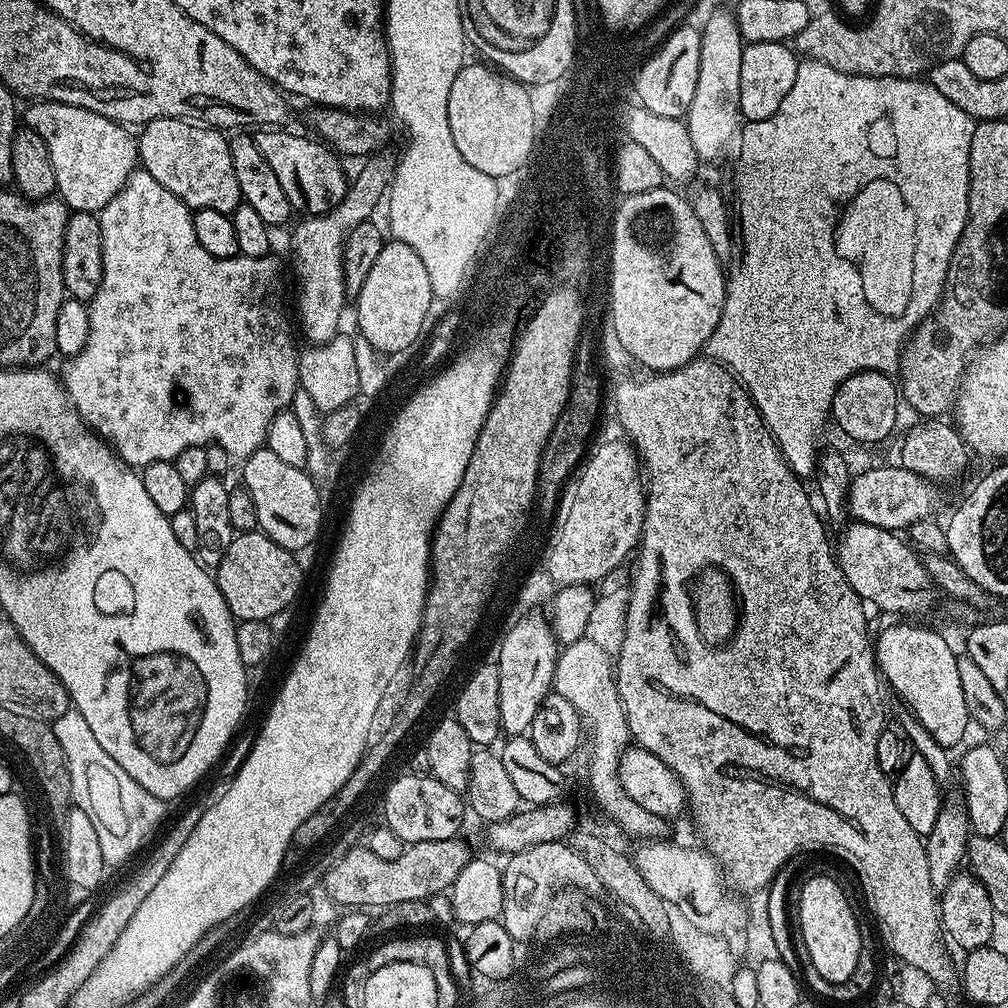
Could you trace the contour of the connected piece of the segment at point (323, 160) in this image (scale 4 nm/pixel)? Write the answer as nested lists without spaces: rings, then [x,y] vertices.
[[[260,130],[257,131],[260,133],[255,133],[254,139],[258,146],[258,154],[262,154],[262,158],[266,158],[266,163],[272,167],[274,175],[278,177],[278,182],[290,202],[293,213],[321,216],[323,212],[329,212],[334,206],[338,206],[338,202],[342,202],[342,198],[348,193],[350,183],[350,176],[344,173],[344,168],[340,165],[341,157],[329,145],[311,135],[308,135],[309,137],[295,136],[292,132],[280,131],[284,130]]]

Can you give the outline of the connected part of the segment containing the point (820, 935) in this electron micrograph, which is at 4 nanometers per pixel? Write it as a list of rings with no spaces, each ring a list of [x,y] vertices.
[[[812,876],[800,888],[798,907],[799,926],[806,950],[810,950],[810,962],[814,962],[818,974],[822,974],[826,982],[846,982],[846,978],[854,974],[866,944],[860,937],[860,924],[843,886],[832,876]]]

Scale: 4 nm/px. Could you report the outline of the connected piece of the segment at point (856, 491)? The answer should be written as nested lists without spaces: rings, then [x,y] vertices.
[[[897,466],[897,468],[868,468],[865,472],[860,472],[851,477],[848,481],[848,499],[846,501],[846,512],[849,517],[853,521],[859,522],[861,524],[869,524],[870,526],[878,526],[879,528],[884,528],[888,532],[895,532],[899,533],[901,531],[900,528],[903,530],[908,530],[912,525],[918,523],[919,520],[927,520],[929,517],[933,515],[931,513],[935,510],[936,507],[940,504],[940,492],[941,490],[935,483],[932,483],[931,480],[927,480],[926,477],[920,477],[918,474],[914,474],[909,468],[903,466]]]

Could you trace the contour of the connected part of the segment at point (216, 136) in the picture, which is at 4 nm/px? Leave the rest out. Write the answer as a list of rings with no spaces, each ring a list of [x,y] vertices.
[[[163,116],[143,125],[139,132],[138,160],[143,171],[162,182],[162,186],[166,186],[166,190],[187,204],[189,209],[205,208],[232,214],[236,207],[241,207],[238,178],[234,178],[232,145],[221,129]]]

